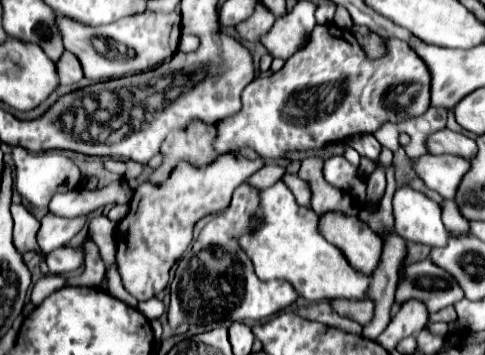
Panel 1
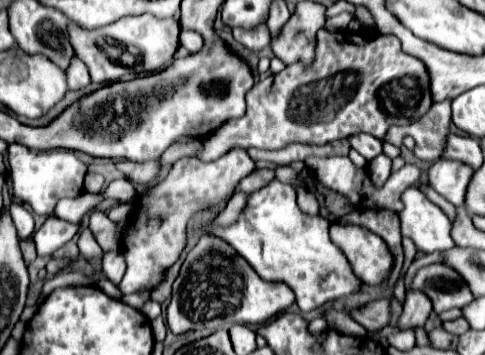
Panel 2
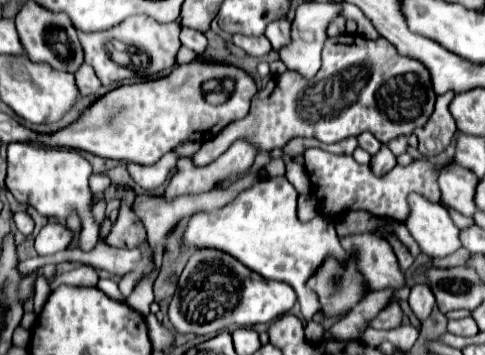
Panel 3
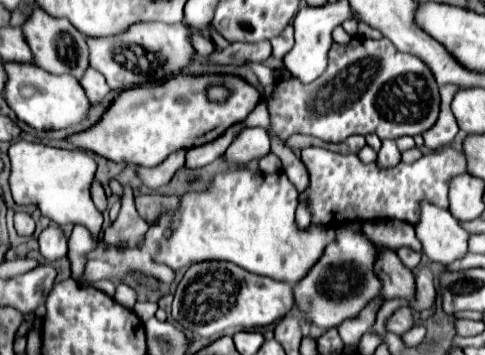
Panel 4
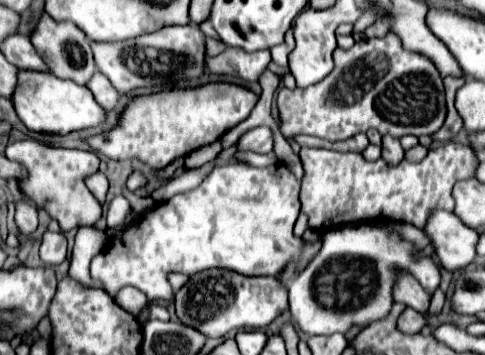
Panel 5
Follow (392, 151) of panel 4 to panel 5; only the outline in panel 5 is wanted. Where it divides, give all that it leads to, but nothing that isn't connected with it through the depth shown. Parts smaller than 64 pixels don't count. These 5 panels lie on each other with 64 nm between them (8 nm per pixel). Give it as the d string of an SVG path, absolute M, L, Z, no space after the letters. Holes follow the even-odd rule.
M384 136L382 138L382 160L388 166L400 164L404 160L404 150L402 150L398 138L392 138L392 136Z

